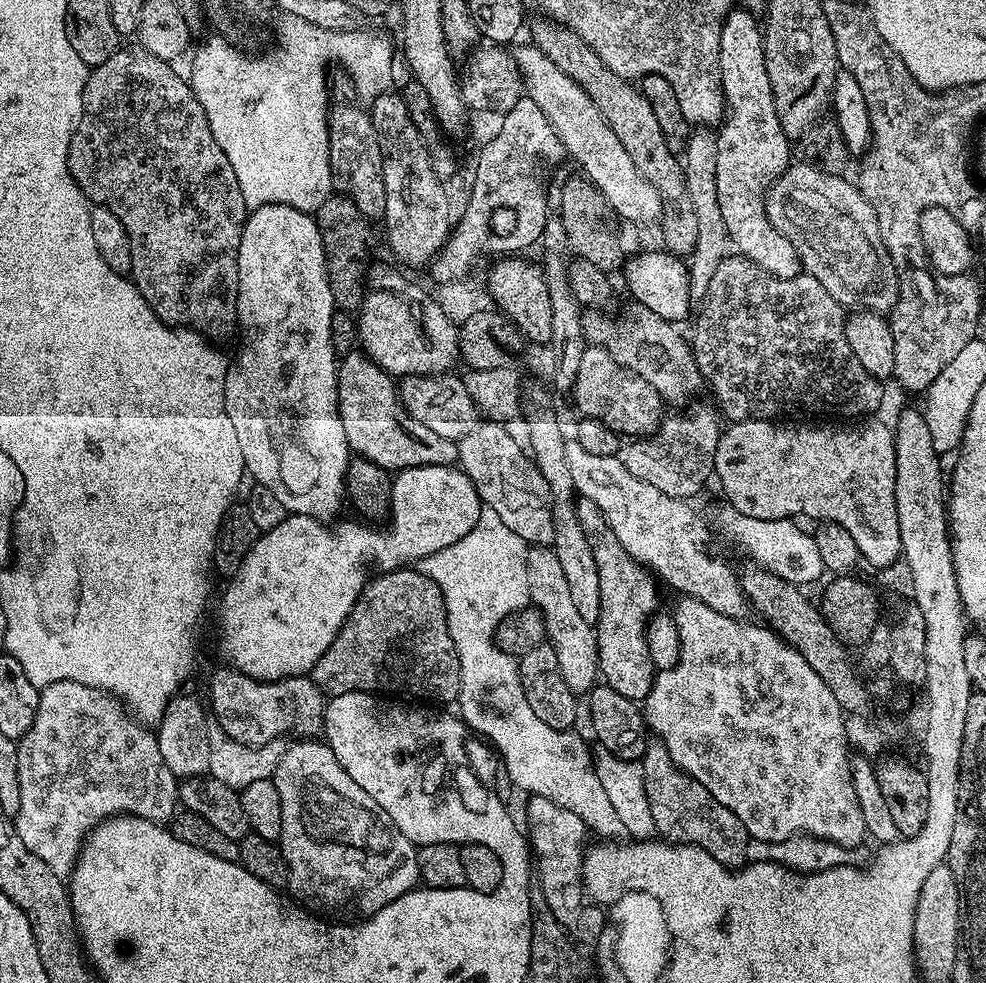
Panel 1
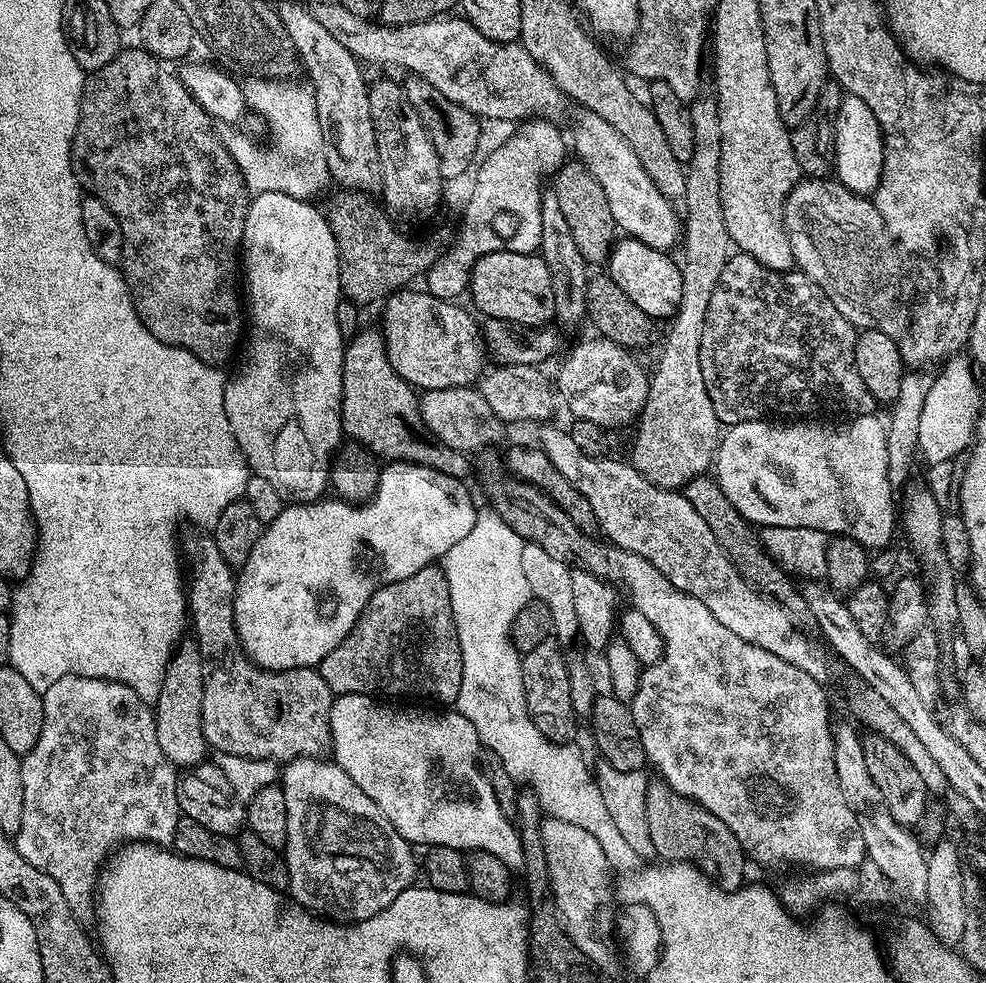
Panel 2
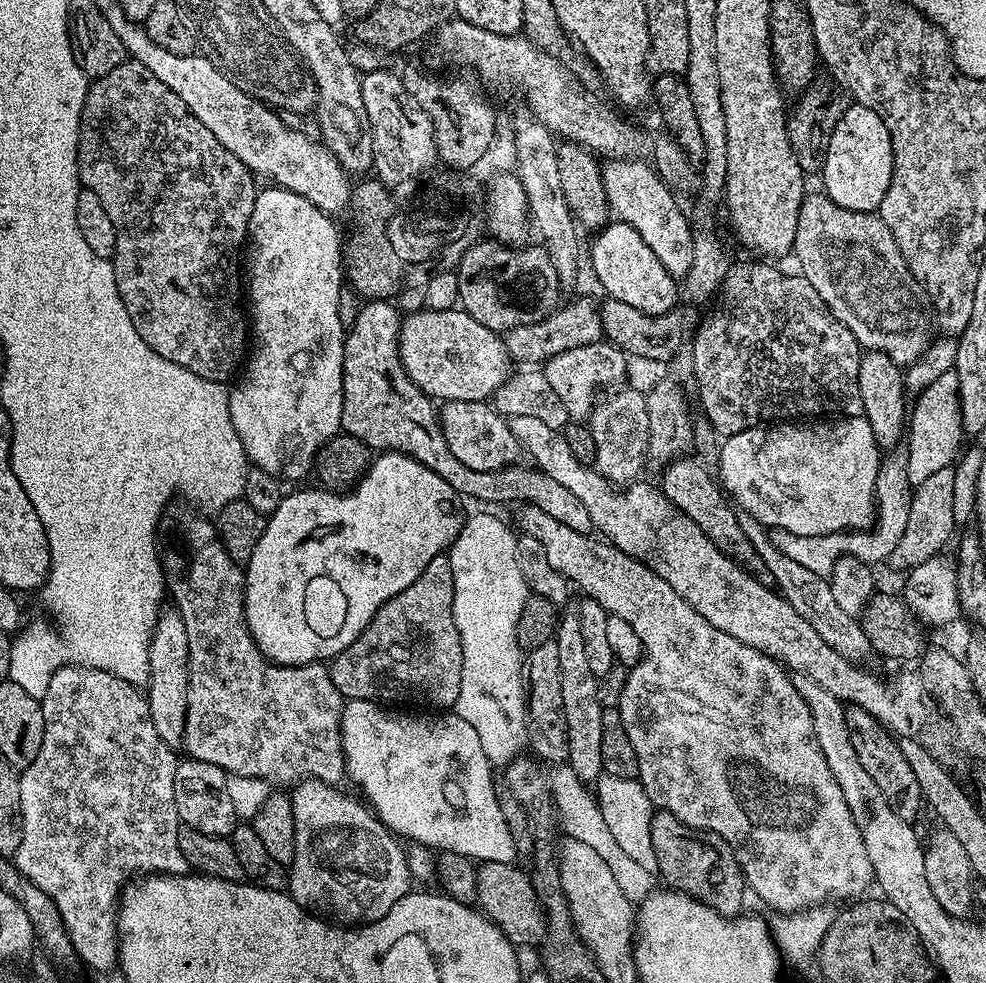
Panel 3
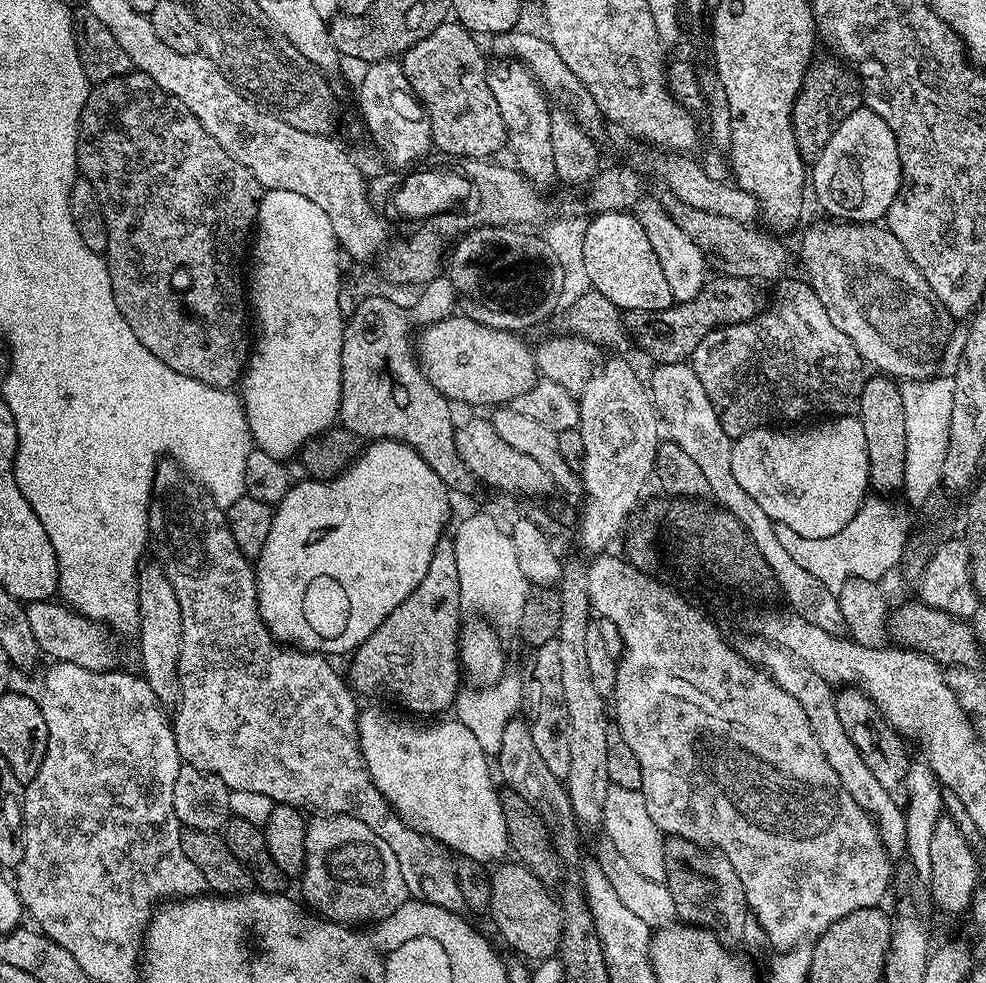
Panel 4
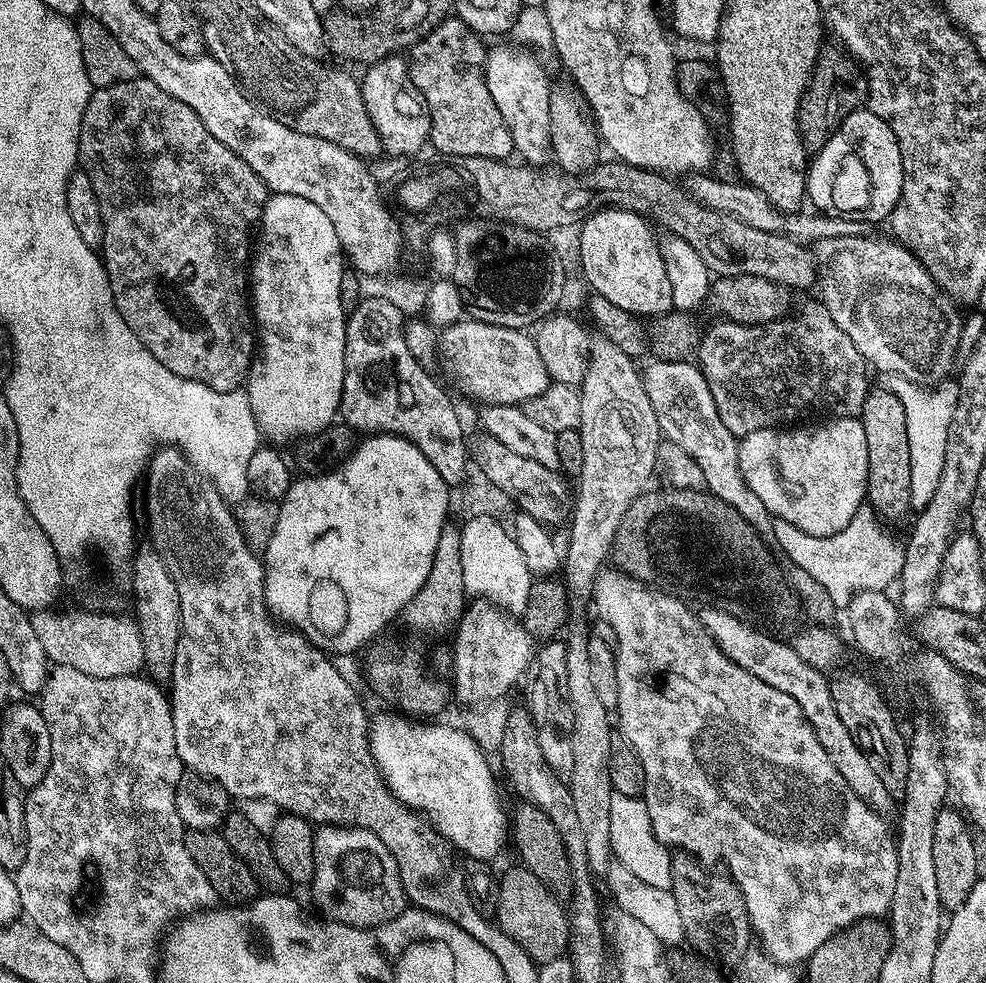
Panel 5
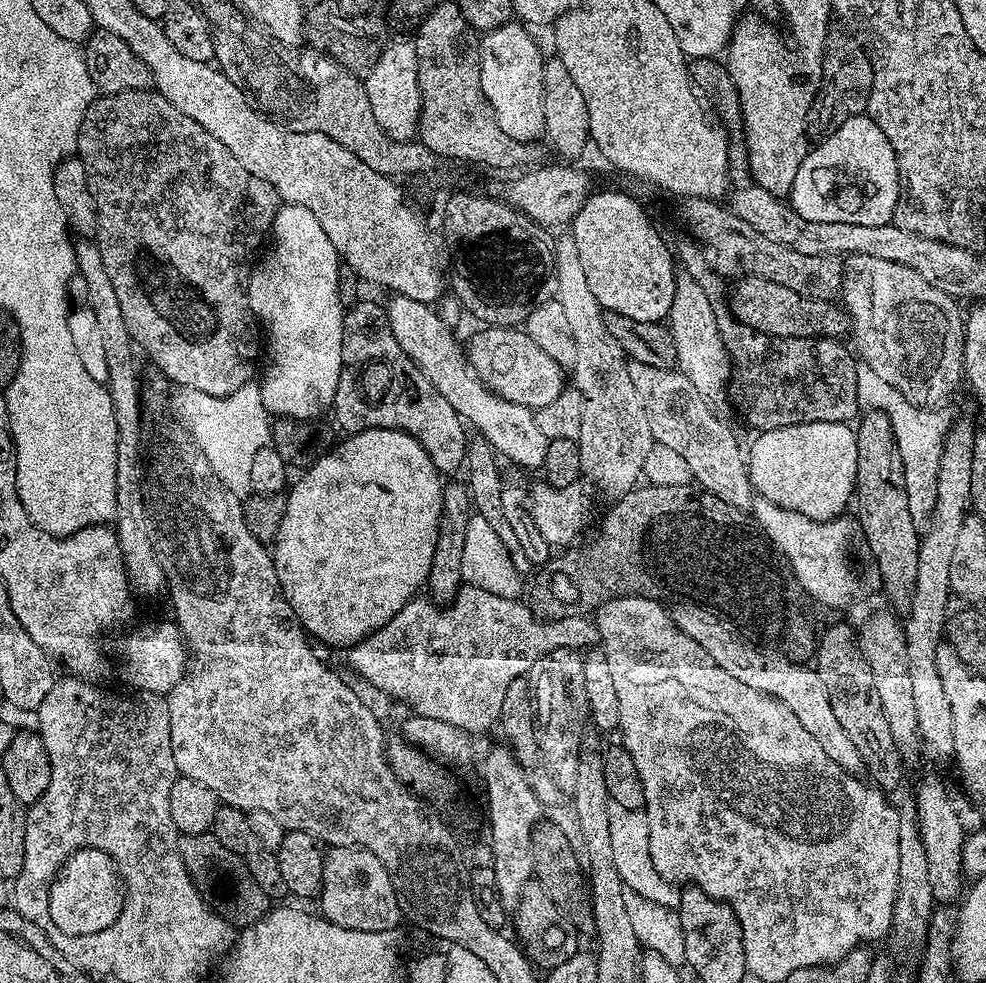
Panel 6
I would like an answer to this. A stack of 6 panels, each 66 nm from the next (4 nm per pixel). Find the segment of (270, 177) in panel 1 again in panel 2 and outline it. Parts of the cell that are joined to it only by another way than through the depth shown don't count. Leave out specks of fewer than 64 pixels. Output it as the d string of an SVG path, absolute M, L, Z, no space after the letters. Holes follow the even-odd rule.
M285 78L276 80L276 86L268 86L268 150L256 141L252 146L234 146L232 157L251 193L284 193L309 201L329 185L330 177L322 130L318 125L316 96L309 81L295 80Z

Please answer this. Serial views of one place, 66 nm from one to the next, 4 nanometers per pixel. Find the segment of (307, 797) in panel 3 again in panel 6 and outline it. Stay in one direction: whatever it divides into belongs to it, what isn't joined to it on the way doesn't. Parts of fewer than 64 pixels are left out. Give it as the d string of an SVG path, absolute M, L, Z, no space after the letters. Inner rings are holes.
M329 847L324 854L324 886L318 897L319 915L329 920L334 926L346 926L346 930L362 930L363 932L373 932L374 930L390 930L391 928L401 927L402 913L400 910L400 900L396 897L396 888L392 884L392 873L386 870L386 866L380 861L374 853L365 848L337 848Z

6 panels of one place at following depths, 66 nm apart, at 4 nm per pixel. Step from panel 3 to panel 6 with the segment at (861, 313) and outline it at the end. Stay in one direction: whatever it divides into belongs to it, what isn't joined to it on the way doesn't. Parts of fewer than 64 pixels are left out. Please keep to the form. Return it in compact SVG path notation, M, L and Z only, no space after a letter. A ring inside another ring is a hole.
M853 255L852 269L843 277L842 307L850 321L851 339L856 339L855 351L866 366L901 392L906 402L919 408L935 409L947 396L956 392L964 375L964 321L961 305L951 296L942 294L938 286L930 286L918 270L890 262L886 258Z

